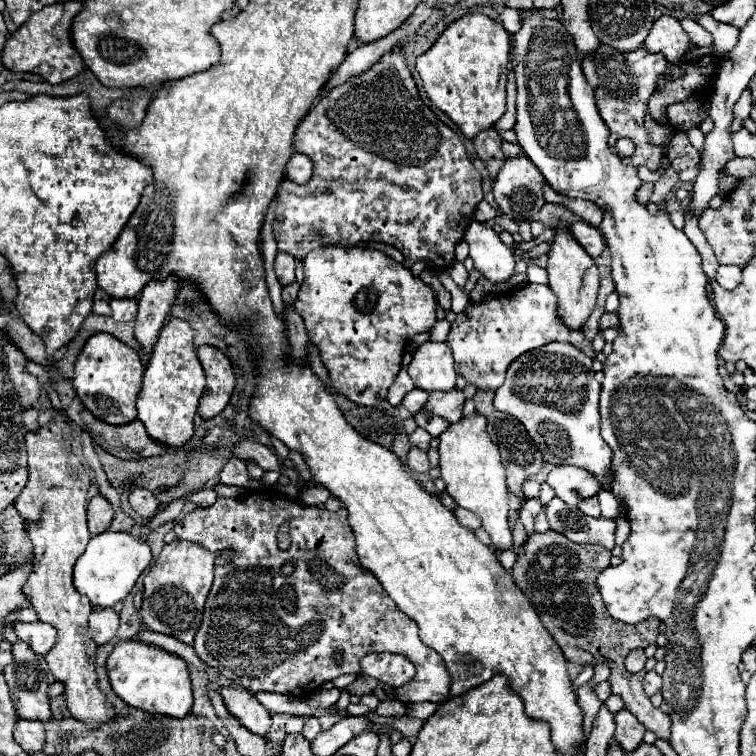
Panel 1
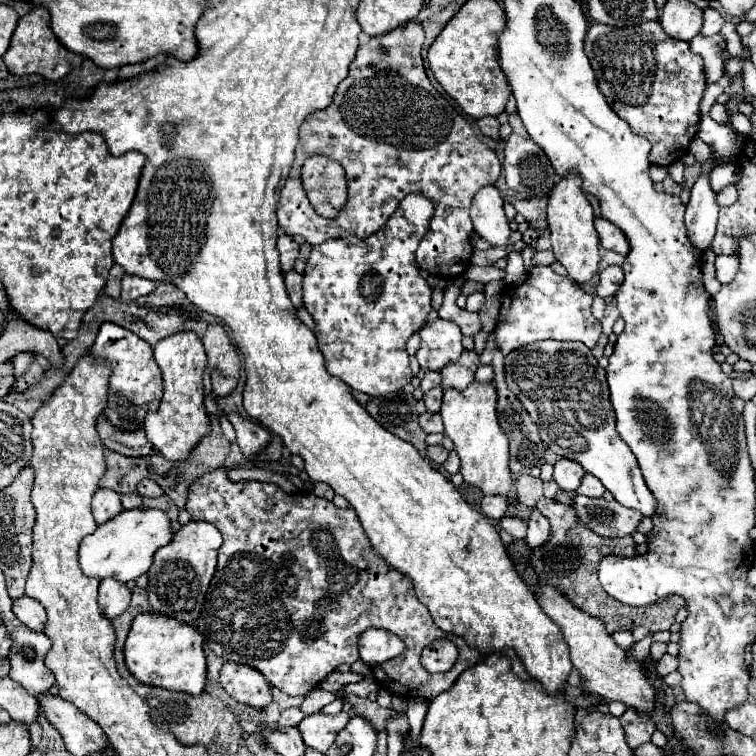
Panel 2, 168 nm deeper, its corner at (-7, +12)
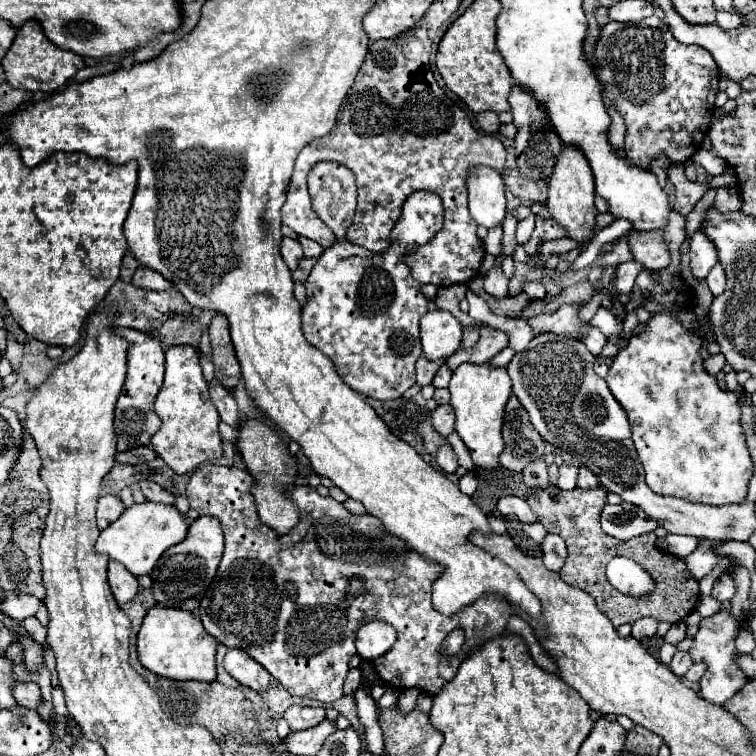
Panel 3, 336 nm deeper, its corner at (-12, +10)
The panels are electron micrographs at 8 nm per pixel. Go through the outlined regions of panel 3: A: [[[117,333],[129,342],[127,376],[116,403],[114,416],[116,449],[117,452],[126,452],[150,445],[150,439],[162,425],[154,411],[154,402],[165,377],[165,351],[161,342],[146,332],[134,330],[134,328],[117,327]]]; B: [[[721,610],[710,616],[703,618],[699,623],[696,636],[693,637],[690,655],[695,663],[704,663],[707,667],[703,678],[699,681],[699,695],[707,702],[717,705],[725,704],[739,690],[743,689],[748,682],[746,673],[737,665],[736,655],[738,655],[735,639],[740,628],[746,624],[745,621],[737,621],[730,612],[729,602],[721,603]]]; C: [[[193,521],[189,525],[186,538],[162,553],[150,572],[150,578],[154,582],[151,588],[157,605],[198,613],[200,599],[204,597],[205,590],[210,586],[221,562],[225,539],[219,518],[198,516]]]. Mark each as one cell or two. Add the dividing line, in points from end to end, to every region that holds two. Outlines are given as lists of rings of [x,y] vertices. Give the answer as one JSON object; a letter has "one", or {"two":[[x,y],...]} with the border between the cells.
{"A":"one","B":"one","C":"one"}

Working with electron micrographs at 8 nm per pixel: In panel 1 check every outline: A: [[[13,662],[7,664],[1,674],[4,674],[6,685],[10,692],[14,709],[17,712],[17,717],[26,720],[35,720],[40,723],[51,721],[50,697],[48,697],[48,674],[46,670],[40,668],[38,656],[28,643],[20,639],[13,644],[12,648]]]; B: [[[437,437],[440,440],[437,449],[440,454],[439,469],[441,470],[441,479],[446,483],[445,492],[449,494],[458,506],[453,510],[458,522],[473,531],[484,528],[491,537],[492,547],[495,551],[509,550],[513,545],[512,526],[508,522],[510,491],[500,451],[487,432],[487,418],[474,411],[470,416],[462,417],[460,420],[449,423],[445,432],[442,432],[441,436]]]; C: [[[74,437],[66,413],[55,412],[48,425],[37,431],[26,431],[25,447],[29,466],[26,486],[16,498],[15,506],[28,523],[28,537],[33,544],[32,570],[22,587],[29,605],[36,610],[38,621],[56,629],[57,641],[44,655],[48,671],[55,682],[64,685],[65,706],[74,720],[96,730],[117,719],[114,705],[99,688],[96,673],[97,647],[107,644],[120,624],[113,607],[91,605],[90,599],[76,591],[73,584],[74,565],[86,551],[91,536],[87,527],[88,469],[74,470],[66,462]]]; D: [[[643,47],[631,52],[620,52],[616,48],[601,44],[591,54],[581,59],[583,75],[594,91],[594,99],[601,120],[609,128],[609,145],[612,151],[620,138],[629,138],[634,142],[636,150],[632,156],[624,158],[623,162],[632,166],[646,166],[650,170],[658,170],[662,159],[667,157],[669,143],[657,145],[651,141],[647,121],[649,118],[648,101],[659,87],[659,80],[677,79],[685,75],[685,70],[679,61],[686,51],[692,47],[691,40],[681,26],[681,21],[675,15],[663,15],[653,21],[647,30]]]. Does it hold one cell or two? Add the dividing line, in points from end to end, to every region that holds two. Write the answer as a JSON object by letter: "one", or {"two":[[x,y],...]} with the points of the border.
{"A":"one","B":{"two":[[458,507],[464,507],[475,513],[479,517],[481,527]]},"C":{"two":[[93,605],[88,614],[87,625],[88,635],[97,646]]},"D":{"two":[[643,47],[649,51],[660,53],[669,62],[678,63]]}}

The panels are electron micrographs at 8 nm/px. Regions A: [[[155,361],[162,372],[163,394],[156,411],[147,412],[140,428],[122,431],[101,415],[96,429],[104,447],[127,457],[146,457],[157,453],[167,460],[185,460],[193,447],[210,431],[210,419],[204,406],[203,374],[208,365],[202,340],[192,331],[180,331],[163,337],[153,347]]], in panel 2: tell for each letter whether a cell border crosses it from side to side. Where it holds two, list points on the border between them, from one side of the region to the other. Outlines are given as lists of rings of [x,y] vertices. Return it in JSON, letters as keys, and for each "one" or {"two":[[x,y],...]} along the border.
{"A":{"two":[[143,424],[146,439],[158,452]]}}

